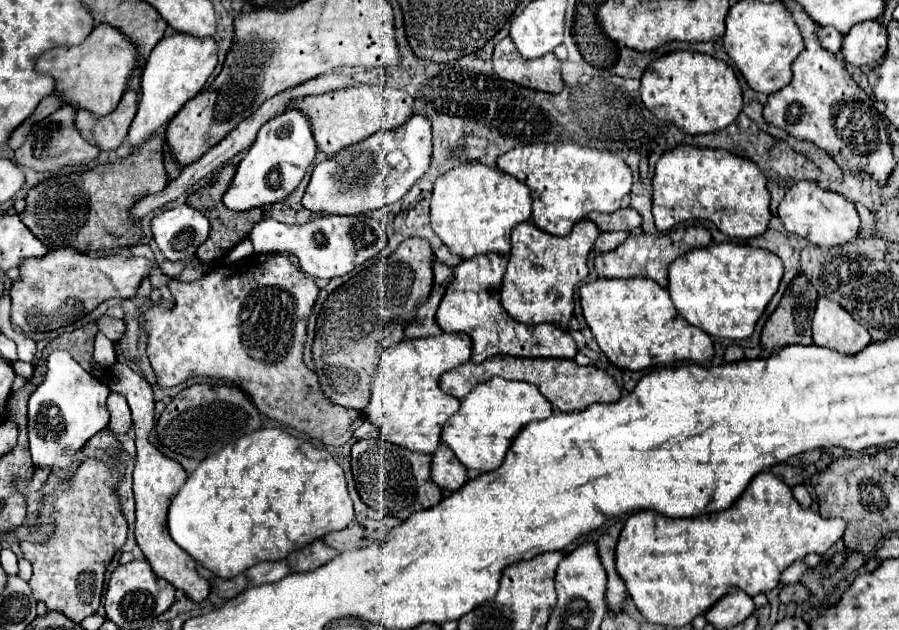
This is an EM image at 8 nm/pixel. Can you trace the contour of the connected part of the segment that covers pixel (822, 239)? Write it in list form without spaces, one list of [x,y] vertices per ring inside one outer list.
[[[815,182],[793,184],[779,204],[779,218],[787,232],[805,238],[813,246],[841,246],[855,240],[859,234],[859,214],[855,210],[855,204],[841,194],[819,188]]]

